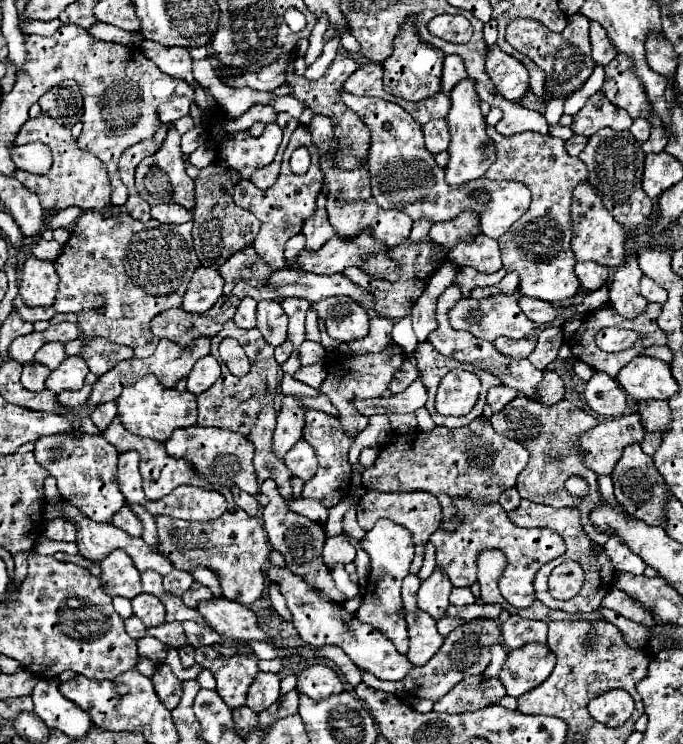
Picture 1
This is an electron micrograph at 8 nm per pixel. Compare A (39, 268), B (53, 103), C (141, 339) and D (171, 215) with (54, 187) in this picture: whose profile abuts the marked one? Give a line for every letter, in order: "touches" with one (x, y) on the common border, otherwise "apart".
A: apart
B: touches (55, 120)
C: touches (95, 210)
D: apart

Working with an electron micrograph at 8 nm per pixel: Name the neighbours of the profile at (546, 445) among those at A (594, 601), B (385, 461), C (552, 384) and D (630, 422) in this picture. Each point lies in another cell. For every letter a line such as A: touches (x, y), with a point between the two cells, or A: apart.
A: touches (566, 507)
B: touches (515, 441)
C: touches (549, 404)
D: touches (584, 451)

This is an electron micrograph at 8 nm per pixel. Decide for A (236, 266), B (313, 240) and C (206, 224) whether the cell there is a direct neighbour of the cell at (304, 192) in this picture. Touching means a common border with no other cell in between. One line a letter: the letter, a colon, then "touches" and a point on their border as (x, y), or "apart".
A: touches (262, 257)
B: touches (314, 211)
C: touches (252, 214)

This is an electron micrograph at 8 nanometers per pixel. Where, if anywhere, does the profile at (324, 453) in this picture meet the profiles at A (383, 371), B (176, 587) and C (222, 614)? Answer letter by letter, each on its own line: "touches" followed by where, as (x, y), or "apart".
A: touches (343, 428)
B: apart
C: apart

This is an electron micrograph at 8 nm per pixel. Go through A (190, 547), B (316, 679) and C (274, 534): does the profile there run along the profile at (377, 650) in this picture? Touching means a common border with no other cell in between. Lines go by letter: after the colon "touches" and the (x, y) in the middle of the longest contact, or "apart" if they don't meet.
A: touches (266, 572)
B: apart
C: touches (300, 576)

